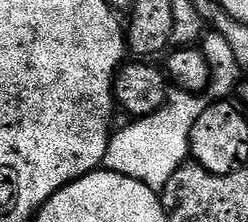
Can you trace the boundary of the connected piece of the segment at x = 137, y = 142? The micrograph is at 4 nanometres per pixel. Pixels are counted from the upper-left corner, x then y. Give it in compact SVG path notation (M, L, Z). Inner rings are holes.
M170 91L162 108L146 116L136 117L126 128L118 127L110 135L104 171L135 178L135 182L143 182L143 186L154 190L165 188L171 174L175 174L175 170L179 170L190 159L191 130L199 114L203 114L206 103L206 97L196 92Z

